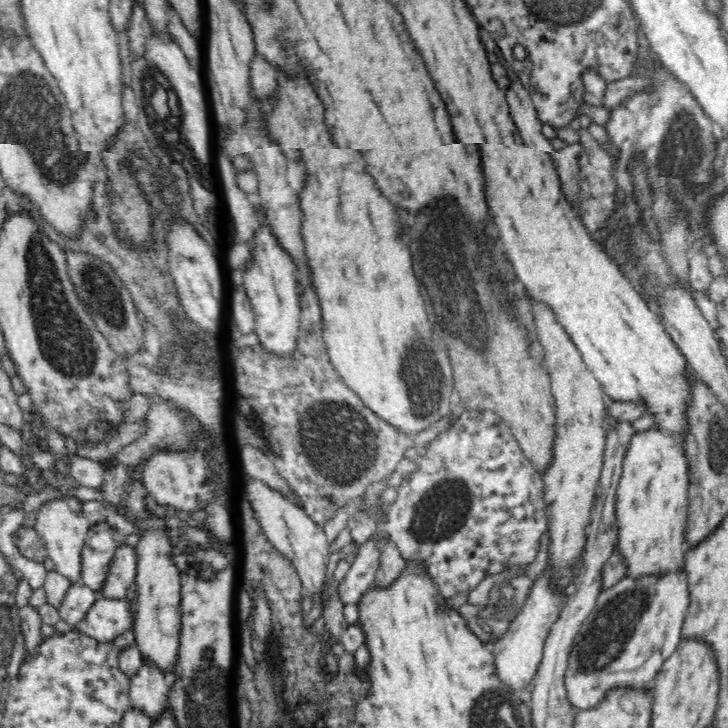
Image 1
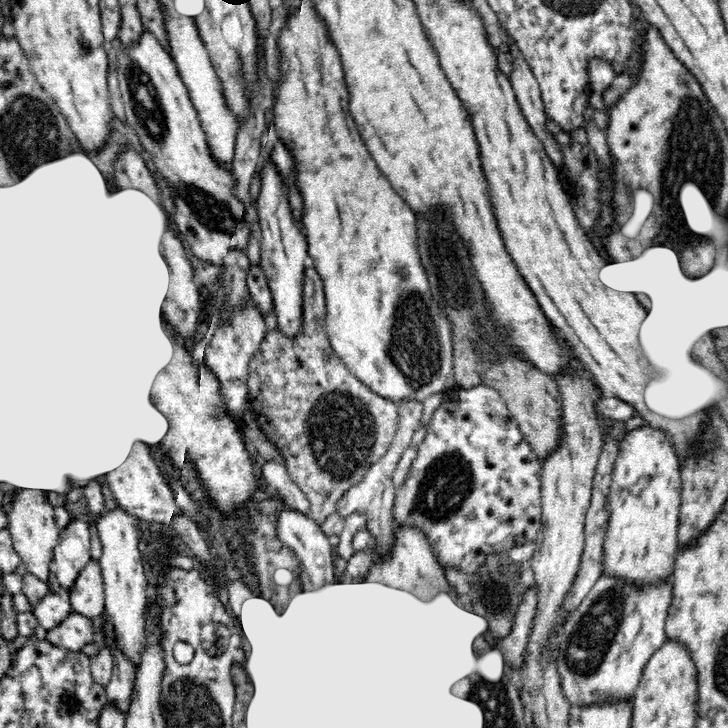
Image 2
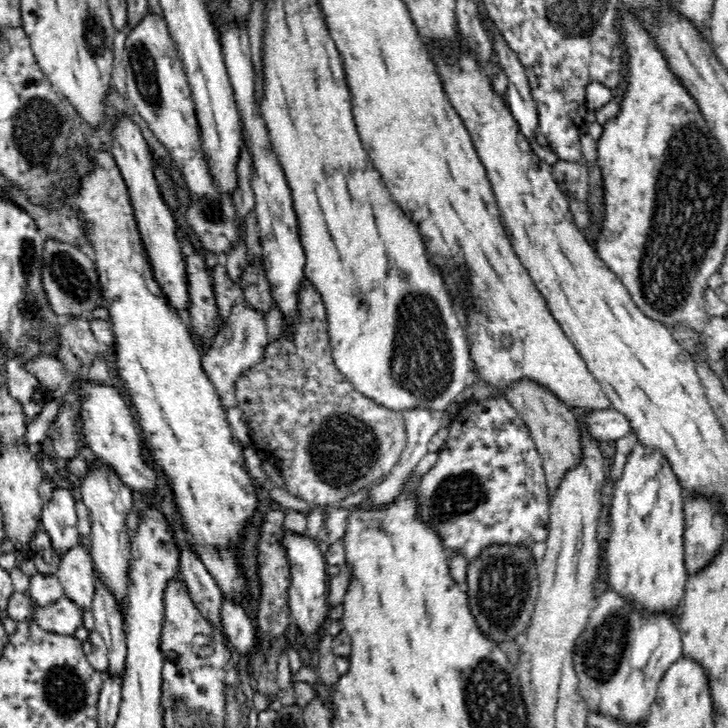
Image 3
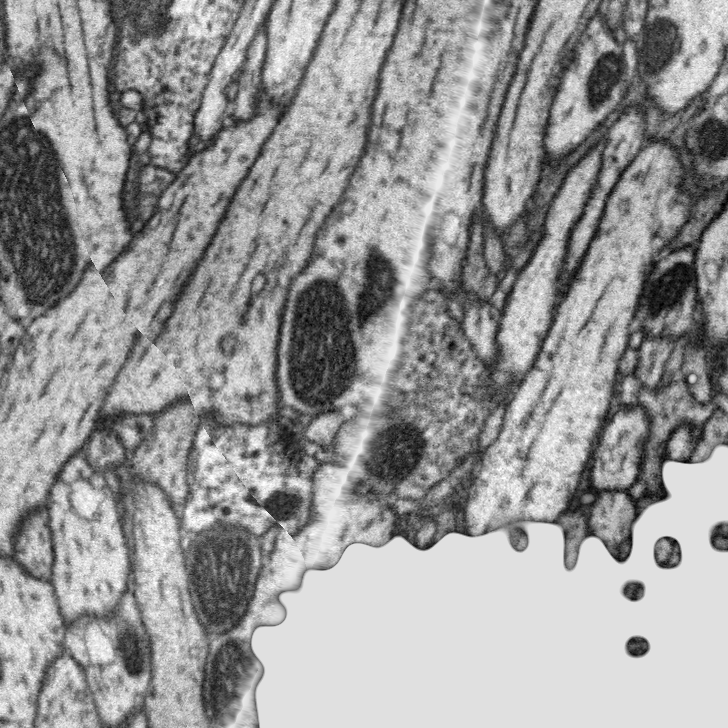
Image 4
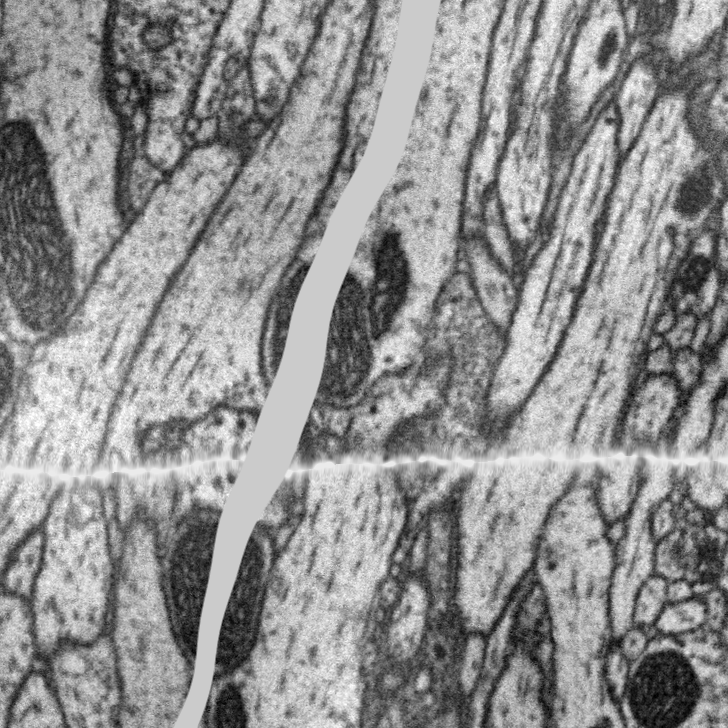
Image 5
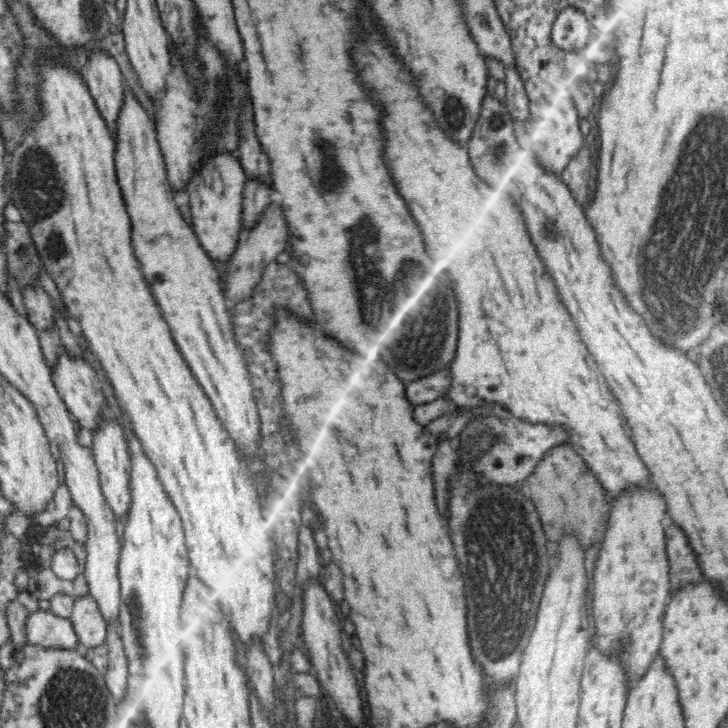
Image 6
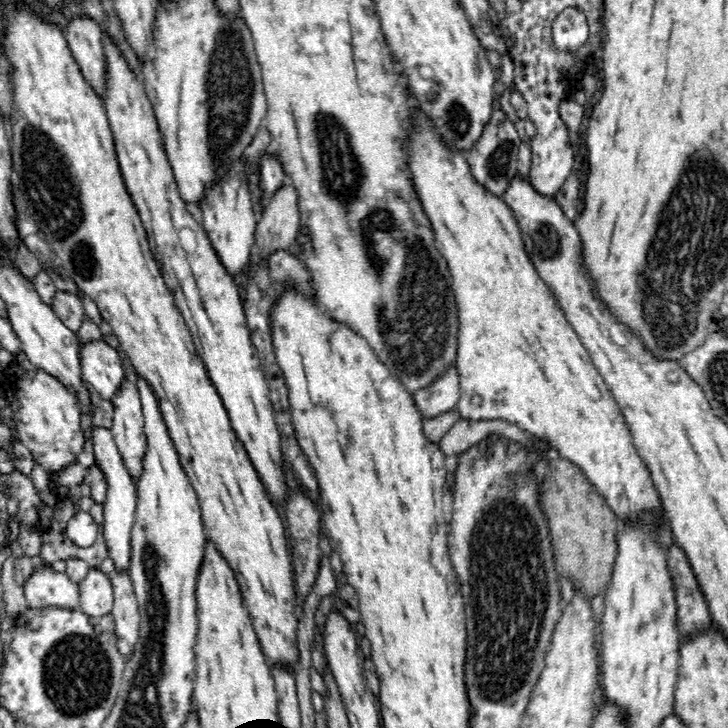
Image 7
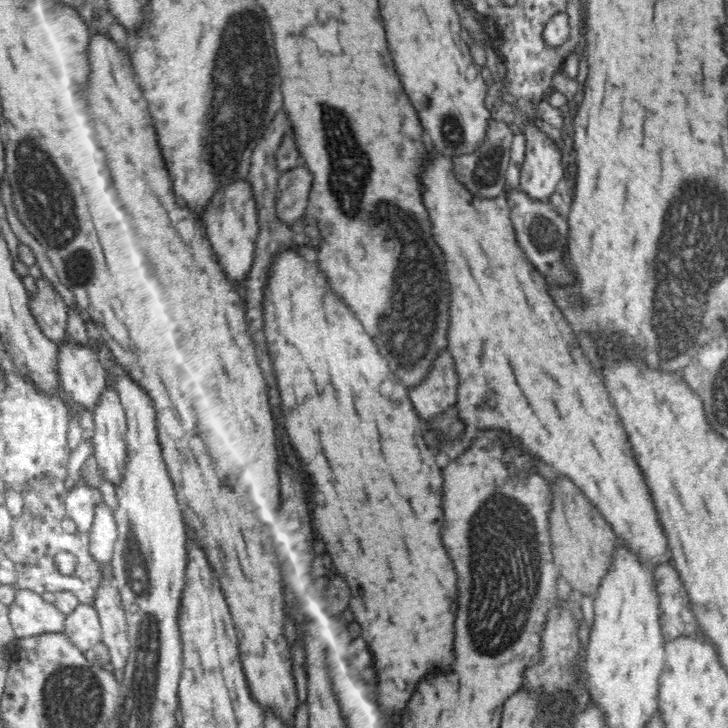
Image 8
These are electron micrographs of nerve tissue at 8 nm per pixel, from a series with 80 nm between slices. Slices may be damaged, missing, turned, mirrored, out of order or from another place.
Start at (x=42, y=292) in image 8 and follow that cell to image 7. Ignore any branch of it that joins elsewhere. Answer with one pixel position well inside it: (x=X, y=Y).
(x=68, y=308)

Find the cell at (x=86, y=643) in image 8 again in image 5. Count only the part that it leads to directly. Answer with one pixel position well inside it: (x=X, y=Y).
(x=650, y=599)

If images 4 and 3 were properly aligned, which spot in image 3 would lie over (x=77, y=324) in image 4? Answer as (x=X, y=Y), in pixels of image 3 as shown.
(x=636, y=344)

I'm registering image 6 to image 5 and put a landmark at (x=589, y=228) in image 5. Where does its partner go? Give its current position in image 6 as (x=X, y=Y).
(x=143, y=220)

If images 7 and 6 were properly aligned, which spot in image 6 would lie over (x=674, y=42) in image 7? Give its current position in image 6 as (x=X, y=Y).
(x=685, y=22)

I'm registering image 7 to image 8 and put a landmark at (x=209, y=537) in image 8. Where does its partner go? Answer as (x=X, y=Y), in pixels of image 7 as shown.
(x=220, y=516)

